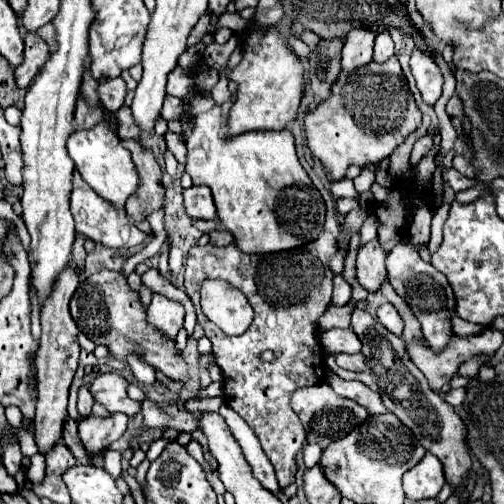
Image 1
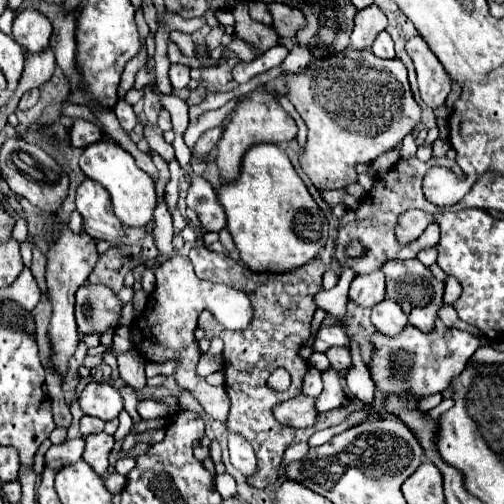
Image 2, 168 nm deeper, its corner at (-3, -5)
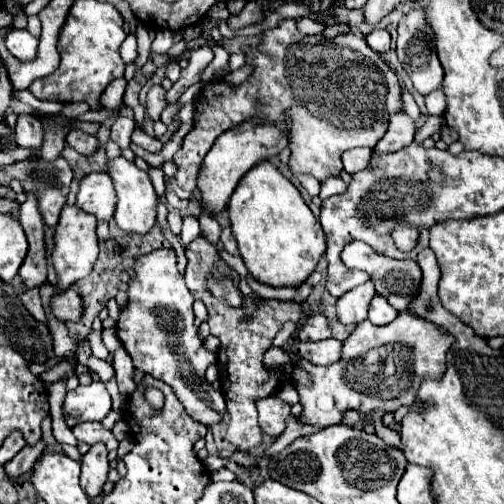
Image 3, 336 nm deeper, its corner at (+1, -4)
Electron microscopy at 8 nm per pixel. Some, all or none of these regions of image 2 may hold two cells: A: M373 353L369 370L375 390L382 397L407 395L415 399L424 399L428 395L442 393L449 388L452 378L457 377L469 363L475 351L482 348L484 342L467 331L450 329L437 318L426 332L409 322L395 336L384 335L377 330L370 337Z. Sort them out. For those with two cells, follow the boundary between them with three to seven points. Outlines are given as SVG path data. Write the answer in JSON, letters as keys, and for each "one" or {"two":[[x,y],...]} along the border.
{"A":"one"}

